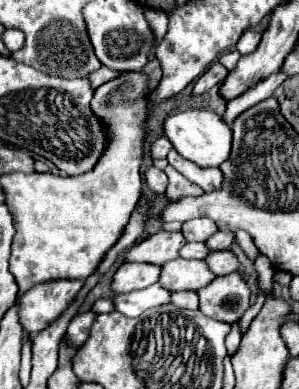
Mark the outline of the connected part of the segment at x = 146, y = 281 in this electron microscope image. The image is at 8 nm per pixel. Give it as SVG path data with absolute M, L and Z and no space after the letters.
M130 262L130 264L122 264L116 270L110 288L116 294L132 292L132 290L140 290L140 288L146 288L146 286L158 282L158 276L160 276L160 266Z

